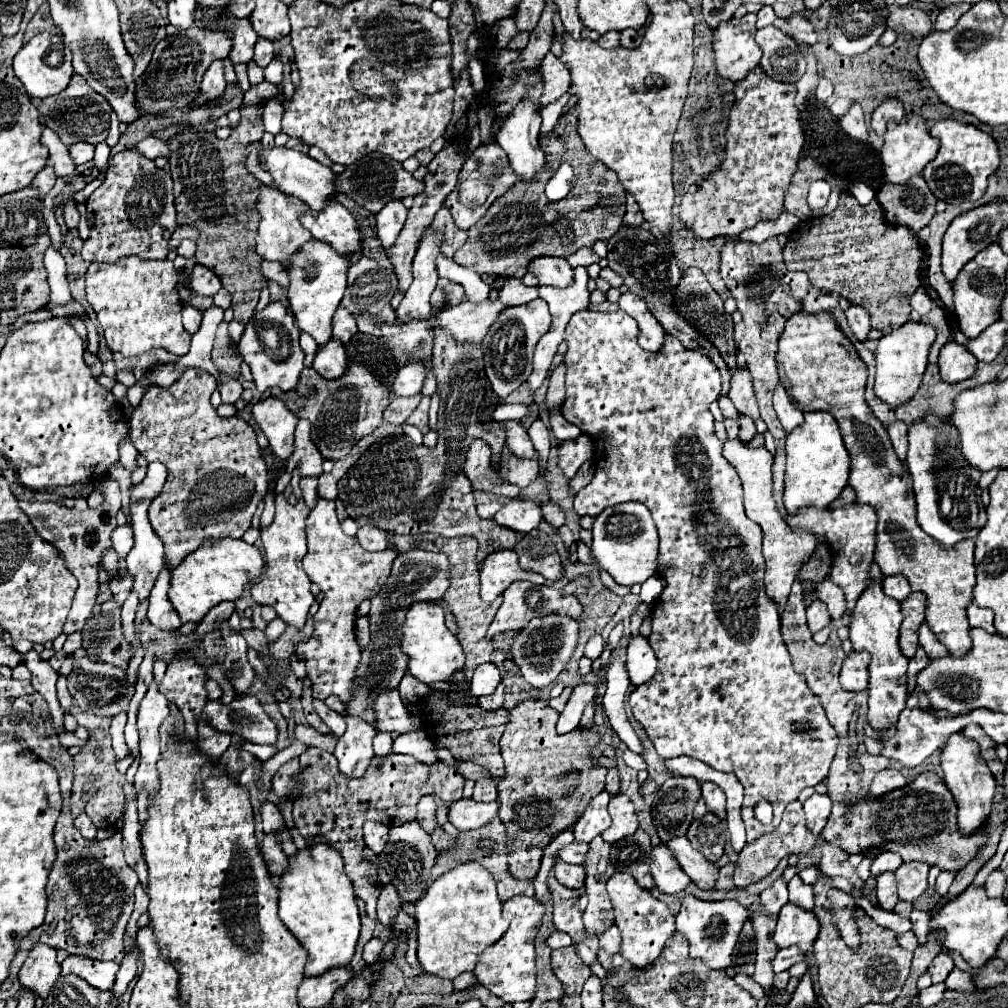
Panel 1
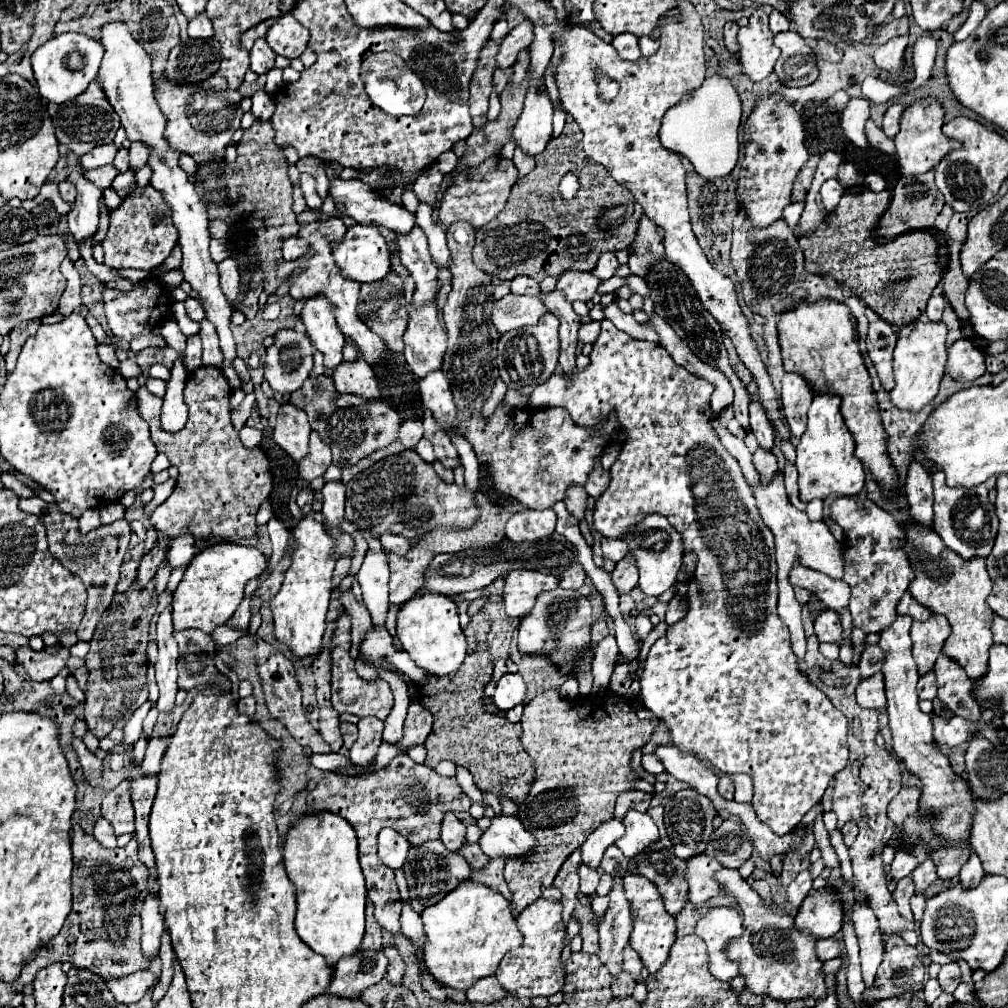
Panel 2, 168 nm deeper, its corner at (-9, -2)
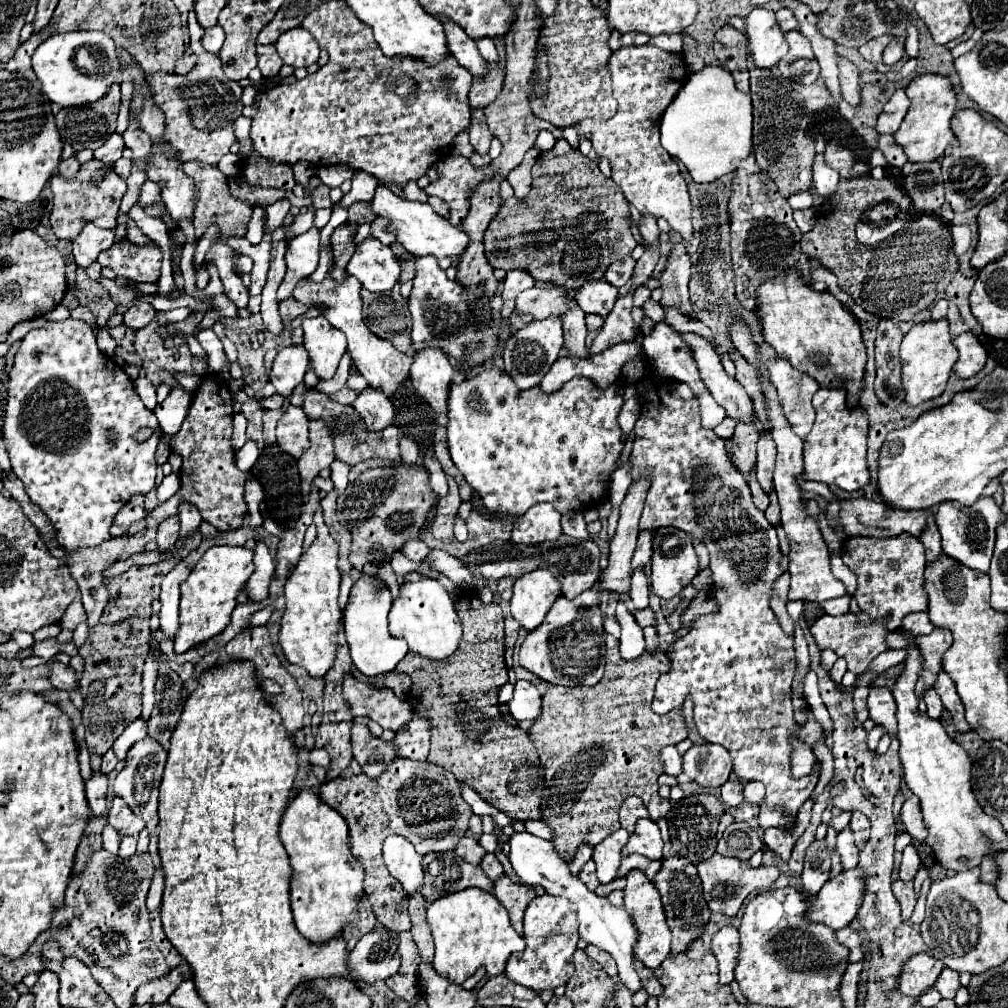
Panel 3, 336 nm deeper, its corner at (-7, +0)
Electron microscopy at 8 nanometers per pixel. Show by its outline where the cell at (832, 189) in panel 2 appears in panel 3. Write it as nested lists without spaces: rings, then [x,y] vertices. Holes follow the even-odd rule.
[[[818,153],[812,165],[812,185],[822,197],[832,197],[838,185],[838,173],[826,163],[824,153]]]

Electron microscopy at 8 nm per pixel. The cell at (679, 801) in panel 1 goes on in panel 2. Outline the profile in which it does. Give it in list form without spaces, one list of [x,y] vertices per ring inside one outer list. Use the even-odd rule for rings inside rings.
[[[682,789],[666,801],[666,805],[664,805],[664,825],[666,825],[668,837],[674,845],[674,853],[680,859],[688,859],[692,855],[704,853],[706,843],[710,841],[712,831],[714,831],[714,827],[712,827],[714,815],[716,815],[716,811],[712,807],[712,801],[704,795],[700,795],[694,789]]]

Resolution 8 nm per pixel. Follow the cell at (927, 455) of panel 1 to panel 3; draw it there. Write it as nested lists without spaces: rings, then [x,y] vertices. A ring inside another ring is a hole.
[[[980,497],[980,501],[976,501],[972,507],[964,507],[960,503],[942,503],[936,513],[936,525],[942,535],[944,553],[962,565],[982,573],[988,573],[990,569],[990,559],[996,543],[996,527],[1000,523],[1004,523],[1004,515],[992,497]]]

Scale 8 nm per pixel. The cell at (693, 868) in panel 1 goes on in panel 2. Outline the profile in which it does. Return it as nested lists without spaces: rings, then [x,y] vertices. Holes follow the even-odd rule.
[[[736,869],[716,871],[714,877],[722,883],[724,893],[732,895],[744,913],[746,931],[740,939],[728,943],[728,959],[740,965],[740,973],[746,979],[746,987],[756,995],[770,995],[780,1001],[804,999],[812,995],[814,999],[822,999],[826,995],[824,975],[820,973],[822,961],[818,961],[814,953],[816,939],[812,935],[794,931],[794,919],[786,909],[766,909],[758,893],[746,883],[744,877]]]

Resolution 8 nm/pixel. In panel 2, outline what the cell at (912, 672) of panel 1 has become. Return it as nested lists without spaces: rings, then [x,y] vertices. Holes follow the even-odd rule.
[[[934,671],[926,673],[920,677],[918,681],[918,695],[920,699],[934,699],[936,697],[936,677],[934,677]]]

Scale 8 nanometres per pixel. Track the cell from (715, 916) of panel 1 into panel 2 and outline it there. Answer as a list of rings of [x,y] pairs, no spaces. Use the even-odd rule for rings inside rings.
[[[734,907],[708,909],[696,923],[694,933],[698,933],[706,943],[710,973],[720,981],[730,981],[738,975],[738,963],[730,963],[726,943],[734,937],[740,937],[742,931],[742,917]]]

